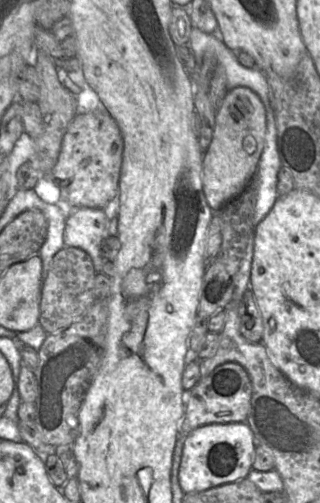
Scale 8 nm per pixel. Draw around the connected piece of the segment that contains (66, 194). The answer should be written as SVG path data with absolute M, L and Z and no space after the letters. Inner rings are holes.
M107 112L77 114L63 136L58 160L51 176L59 187L61 197L76 208L104 208L119 191L124 143L116 121Z

